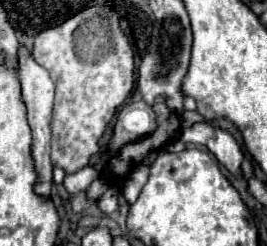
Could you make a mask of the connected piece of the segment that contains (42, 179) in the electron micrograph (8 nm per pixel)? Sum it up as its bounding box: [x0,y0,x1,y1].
[20,49,54,199]

